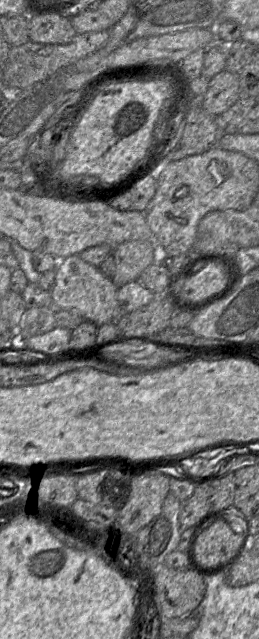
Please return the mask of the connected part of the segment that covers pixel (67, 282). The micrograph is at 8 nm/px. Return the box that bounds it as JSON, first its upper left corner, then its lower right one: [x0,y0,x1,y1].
[50,255,120,327]

